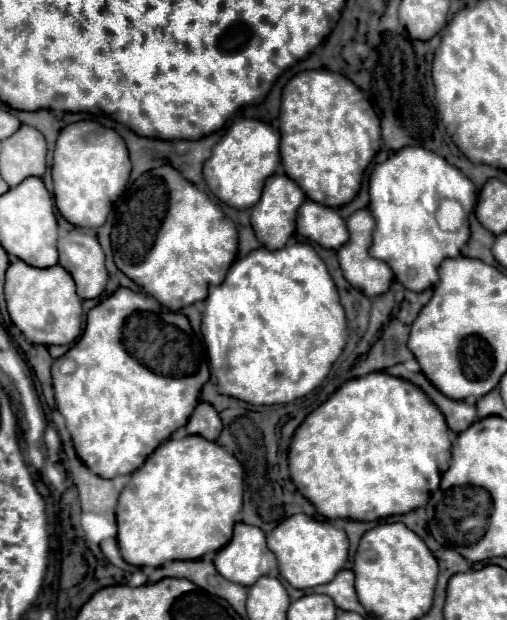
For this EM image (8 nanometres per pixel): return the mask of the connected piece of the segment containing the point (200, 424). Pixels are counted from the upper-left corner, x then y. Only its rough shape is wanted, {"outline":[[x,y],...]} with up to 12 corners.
{"outline":[[199,402],[185,428],[207,440],[221,432],[219,412]]}

